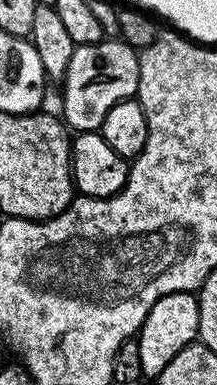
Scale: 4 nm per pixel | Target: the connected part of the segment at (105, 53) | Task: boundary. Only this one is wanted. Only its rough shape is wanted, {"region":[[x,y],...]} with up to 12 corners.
{"region":[[123,40],[77,46],[63,121],[99,131],[137,97],[140,55]]}

